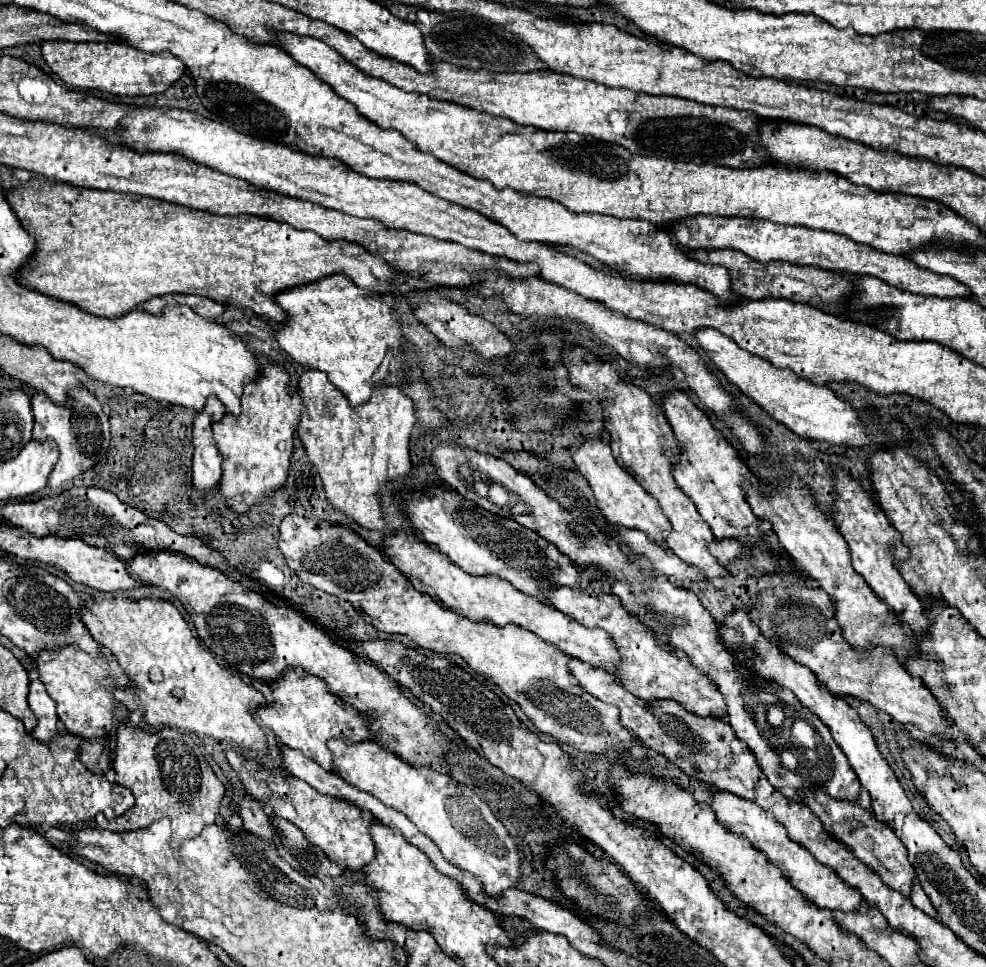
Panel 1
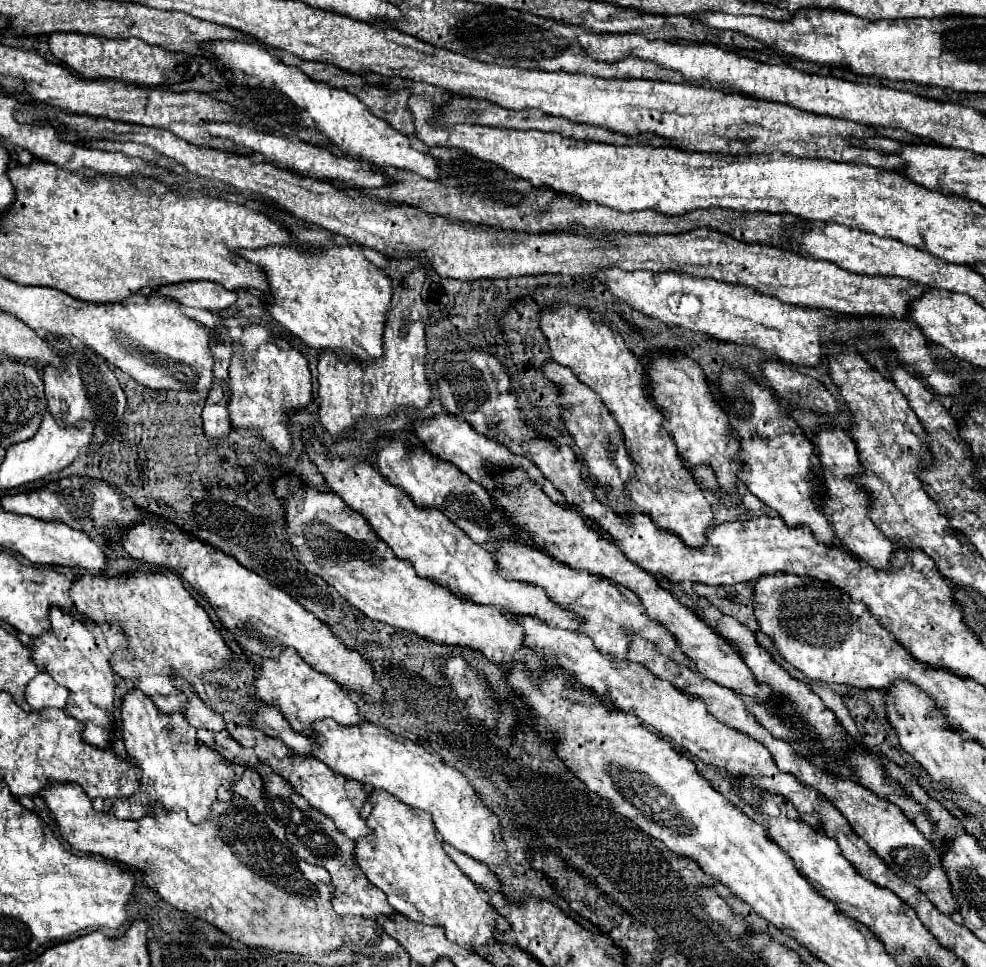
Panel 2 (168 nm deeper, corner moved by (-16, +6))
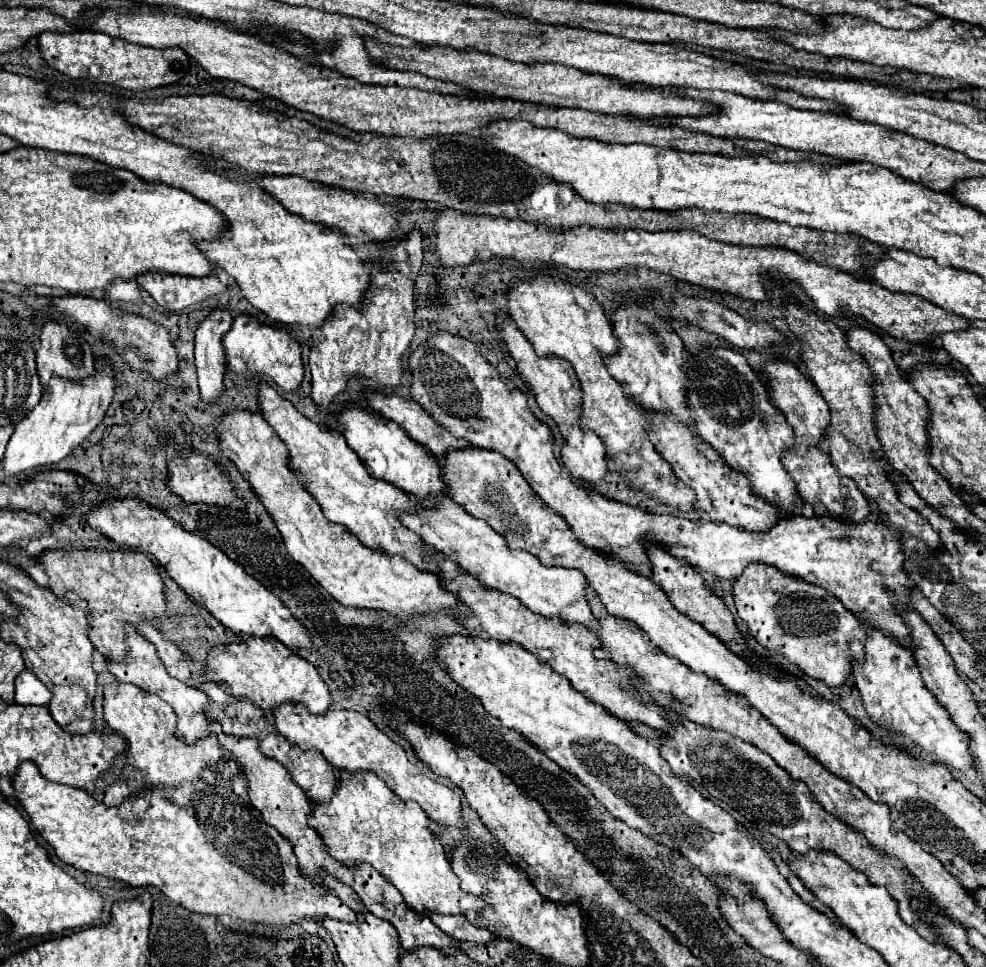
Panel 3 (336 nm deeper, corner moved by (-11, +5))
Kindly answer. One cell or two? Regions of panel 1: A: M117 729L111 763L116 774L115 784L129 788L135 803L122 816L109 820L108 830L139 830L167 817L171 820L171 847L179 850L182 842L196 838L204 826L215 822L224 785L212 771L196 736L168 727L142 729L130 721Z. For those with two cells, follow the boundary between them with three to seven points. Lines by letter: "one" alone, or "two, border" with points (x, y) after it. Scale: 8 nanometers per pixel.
A: one

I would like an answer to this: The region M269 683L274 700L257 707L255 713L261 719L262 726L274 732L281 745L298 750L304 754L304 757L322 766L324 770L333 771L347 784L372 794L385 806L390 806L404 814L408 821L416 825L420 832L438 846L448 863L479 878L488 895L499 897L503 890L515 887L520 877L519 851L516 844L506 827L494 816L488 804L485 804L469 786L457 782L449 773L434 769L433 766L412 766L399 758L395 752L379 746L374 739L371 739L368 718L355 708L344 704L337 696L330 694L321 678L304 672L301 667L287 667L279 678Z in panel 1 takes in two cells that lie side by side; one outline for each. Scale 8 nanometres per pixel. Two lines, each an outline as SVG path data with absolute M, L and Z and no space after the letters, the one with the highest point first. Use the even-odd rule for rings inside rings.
M287 667L279 678L269 683L274 700L257 707L255 711L261 719L262 726L272 730L281 745L298 750L324 770L334 769L331 751L327 746L328 740L340 738L364 742L371 739L368 718L355 708L344 704L337 696L330 694L321 678L304 672L301 667Z
M334 738L327 742L331 751L333 772L345 780L347 784L355 786L363 792L372 794L385 806L390 806L404 814L416 828L423 832L440 850L448 863L464 869L481 880L485 893L492 897L499 897L503 890L515 887L520 877L519 851L512 841L506 827L494 816L488 804L485 804L477 794L466 784L457 782L446 771L434 769L433 766L412 766L404 762L395 752L379 746L374 739L364 742L353 742Z

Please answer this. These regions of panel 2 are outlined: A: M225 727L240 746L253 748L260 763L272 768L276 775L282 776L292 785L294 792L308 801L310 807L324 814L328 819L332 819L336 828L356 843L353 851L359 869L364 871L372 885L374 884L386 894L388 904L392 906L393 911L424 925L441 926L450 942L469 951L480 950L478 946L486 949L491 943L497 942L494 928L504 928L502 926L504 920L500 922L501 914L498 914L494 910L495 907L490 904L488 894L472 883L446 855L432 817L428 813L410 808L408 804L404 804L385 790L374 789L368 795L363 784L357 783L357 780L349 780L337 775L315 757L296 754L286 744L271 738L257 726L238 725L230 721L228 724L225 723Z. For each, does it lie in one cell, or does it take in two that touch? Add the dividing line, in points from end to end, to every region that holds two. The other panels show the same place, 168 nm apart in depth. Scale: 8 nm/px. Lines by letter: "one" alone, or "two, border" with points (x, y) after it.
A: two, border (369, 795), (361, 807), (360, 814), (365, 819), (371, 833), (355, 842)

